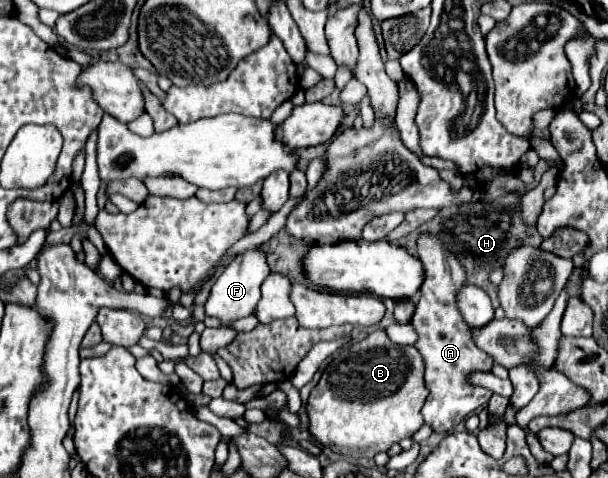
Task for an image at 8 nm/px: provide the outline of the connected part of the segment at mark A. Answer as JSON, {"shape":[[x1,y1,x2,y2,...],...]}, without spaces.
{"shape":[[419,236,417,244,417,258,423,262,425,278,421,284,421,300,411,318,411,326,419,336,413,346,423,358,423,380,425,388,429,390,421,414,435,432,447,434,471,412,489,402,491,392,467,386,467,374,475,370,491,370,493,358,473,344,469,326,463,322,463,316,455,306,455,290,459,290,459,286,465,284,463,266,459,266,459,260,433,236]]}

